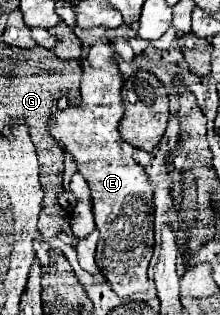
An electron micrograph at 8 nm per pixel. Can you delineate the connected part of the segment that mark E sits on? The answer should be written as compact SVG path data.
M96 42L82 62L82 70L82 104L56 110L56 120L48 122L48 130L76 158L78 168L92 190L94 218L96 228L100 230L96 264L112 290L120 298L126 298L148 290L146 268L154 248L152 186L144 168L132 158L134 148L124 142L118 132L124 114L120 96L124 80L112 48L104 42Z

